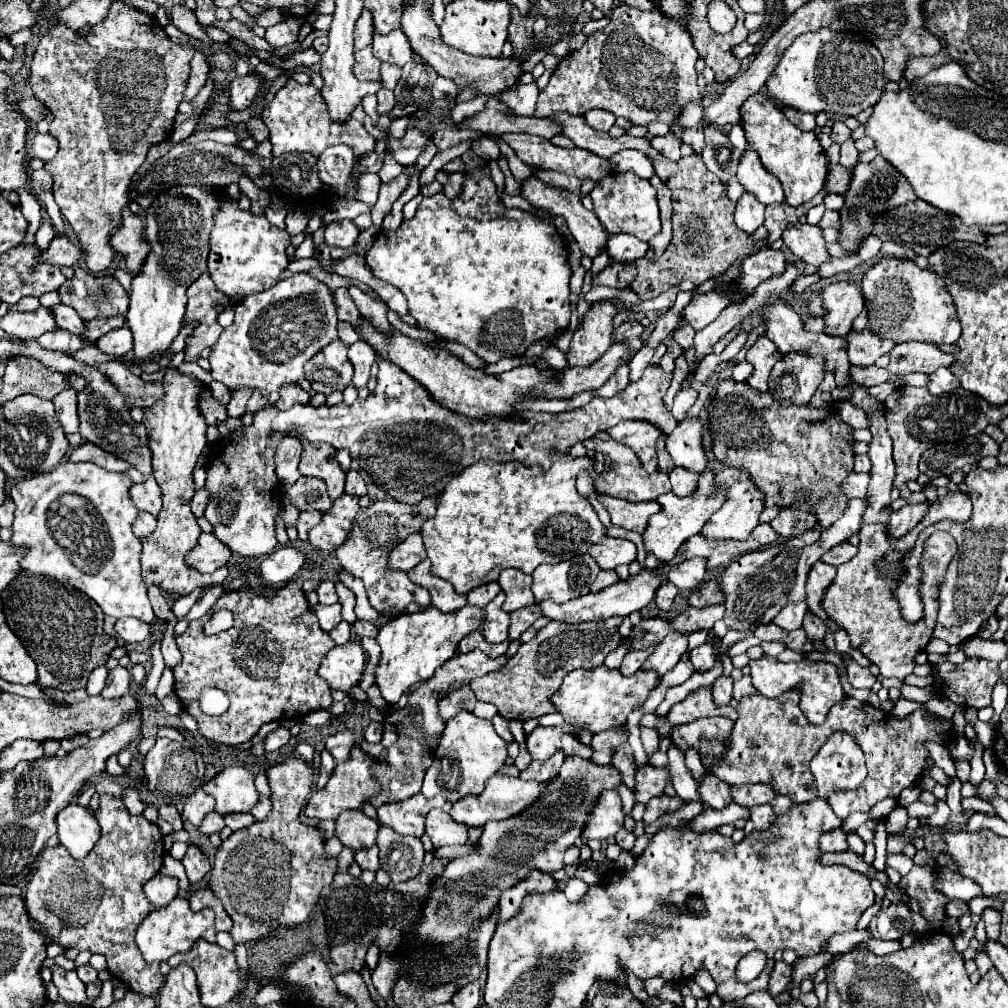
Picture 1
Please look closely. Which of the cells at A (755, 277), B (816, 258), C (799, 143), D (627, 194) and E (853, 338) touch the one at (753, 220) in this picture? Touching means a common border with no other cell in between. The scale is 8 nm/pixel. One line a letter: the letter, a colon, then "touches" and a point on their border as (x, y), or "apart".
A: apart
B: apart
C: apart
D: apart
E: apart

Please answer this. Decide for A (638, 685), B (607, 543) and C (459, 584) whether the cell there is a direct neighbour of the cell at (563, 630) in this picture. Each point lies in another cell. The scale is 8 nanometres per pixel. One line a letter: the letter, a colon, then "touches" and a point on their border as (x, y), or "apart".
A: touches (564, 678)
B: apart
C: apart

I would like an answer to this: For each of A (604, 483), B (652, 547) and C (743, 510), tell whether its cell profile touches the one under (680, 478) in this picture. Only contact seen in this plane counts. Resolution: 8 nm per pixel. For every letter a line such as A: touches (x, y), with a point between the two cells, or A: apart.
A: touches (670, 482)
B: touches (691, 493)
C: apart

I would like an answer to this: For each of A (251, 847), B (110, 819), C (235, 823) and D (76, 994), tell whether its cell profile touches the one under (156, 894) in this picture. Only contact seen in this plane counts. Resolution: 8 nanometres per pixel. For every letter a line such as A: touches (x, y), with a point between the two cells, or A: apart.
A: apart
B: touches (144, 892)
C: apart
D: apart

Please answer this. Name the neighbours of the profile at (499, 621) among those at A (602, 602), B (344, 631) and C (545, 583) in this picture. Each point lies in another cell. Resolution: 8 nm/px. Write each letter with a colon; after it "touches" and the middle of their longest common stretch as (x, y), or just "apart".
A: apart
B: apart
C: apart

